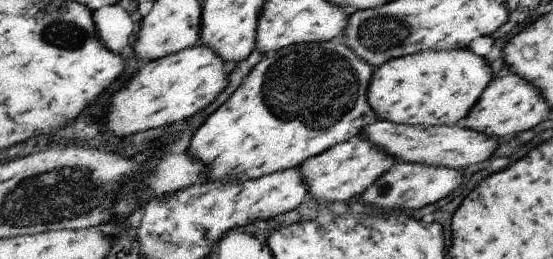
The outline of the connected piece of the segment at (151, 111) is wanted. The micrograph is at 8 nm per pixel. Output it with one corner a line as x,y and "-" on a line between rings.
203,45
149,62
110,97
109,131
117,137
131,137
141,131
187,121
187,117
207,109
226,88
229,74
225,74
224,63
209,46

